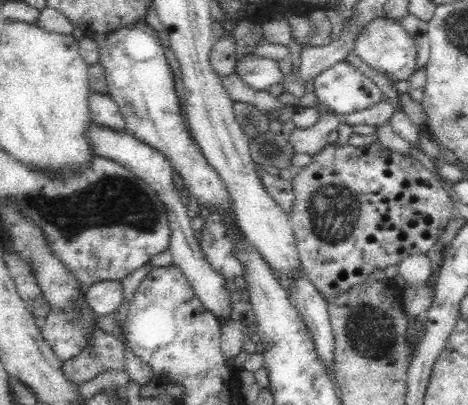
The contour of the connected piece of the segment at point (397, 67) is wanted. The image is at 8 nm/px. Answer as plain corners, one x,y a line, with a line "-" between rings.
379,16
374,18
365,28
364,31
355,39
354,52
365,62
391,76
396,81
409,80
415,70
419,68
417,64
418,52
415,41
410,34
403,29
400,21
383,19

